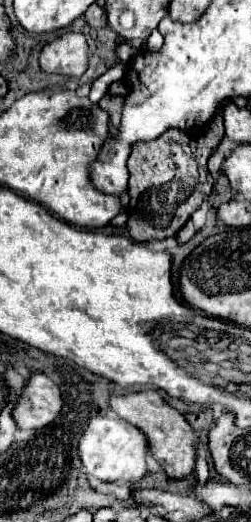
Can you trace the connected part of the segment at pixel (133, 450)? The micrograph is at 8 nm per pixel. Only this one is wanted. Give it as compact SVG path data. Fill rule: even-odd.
M104 415L90 419L88 427L82 431L78 439L78 455L84 465L84 471L100 481L140 481L148 469L146 469L146 451L148 443L146 437L130 425L128 421L116 417L116 415Z

